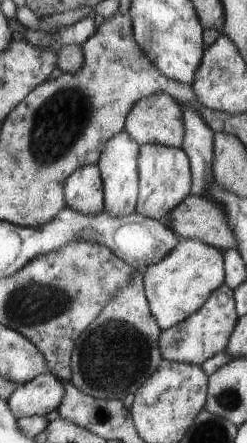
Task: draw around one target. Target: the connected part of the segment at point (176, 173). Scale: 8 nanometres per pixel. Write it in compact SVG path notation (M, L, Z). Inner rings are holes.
M160 144L141 145L138 149L138 193L136 212L144 217L163 222L191 194L191 167L182 148Z

